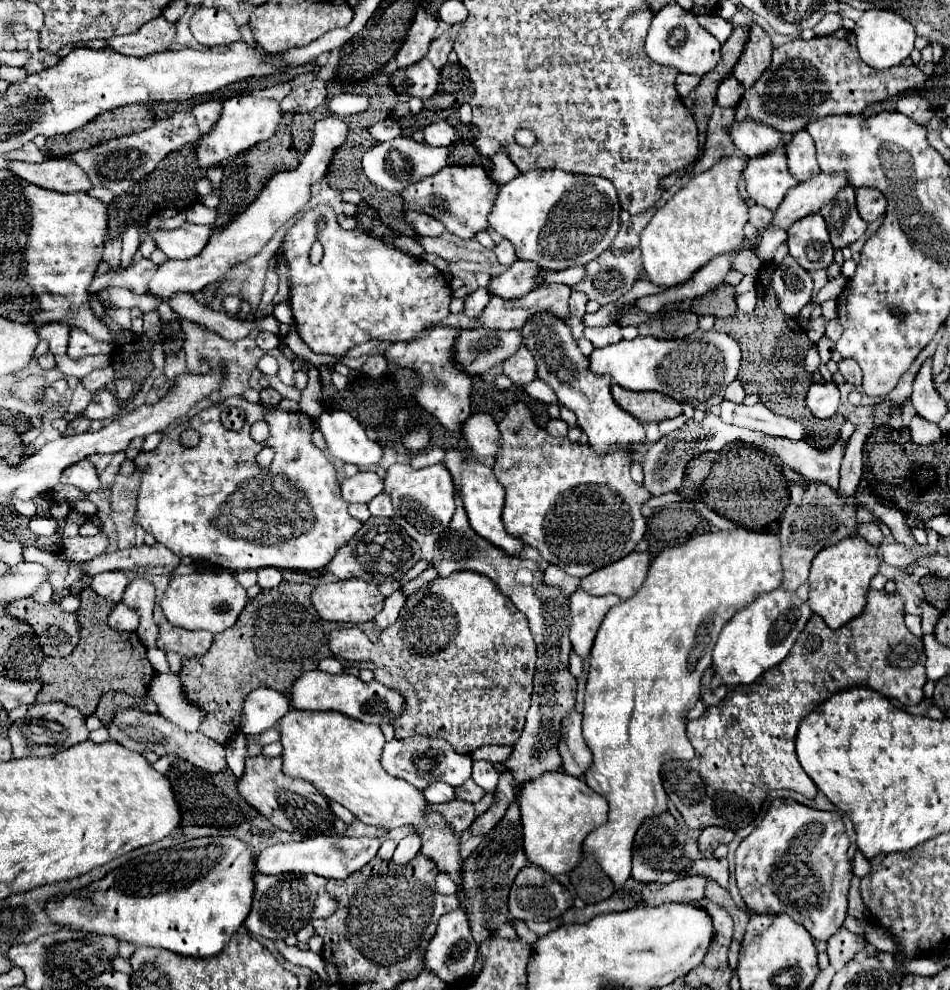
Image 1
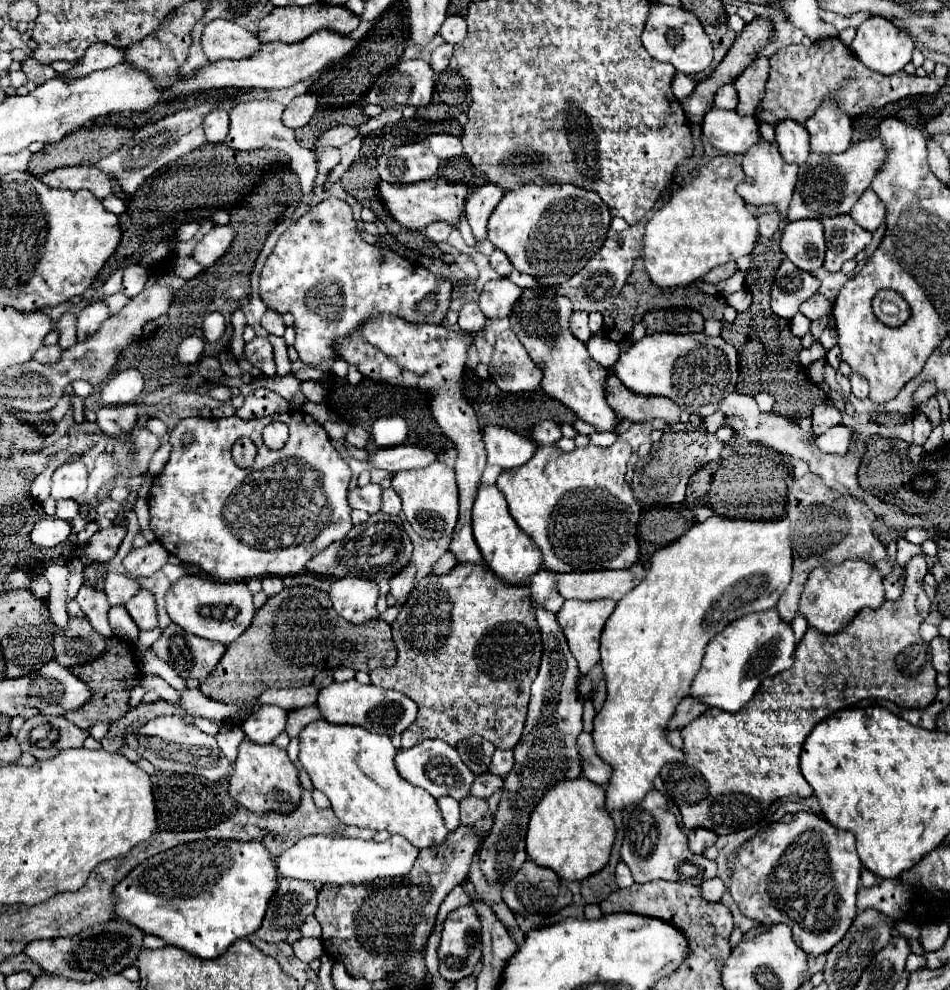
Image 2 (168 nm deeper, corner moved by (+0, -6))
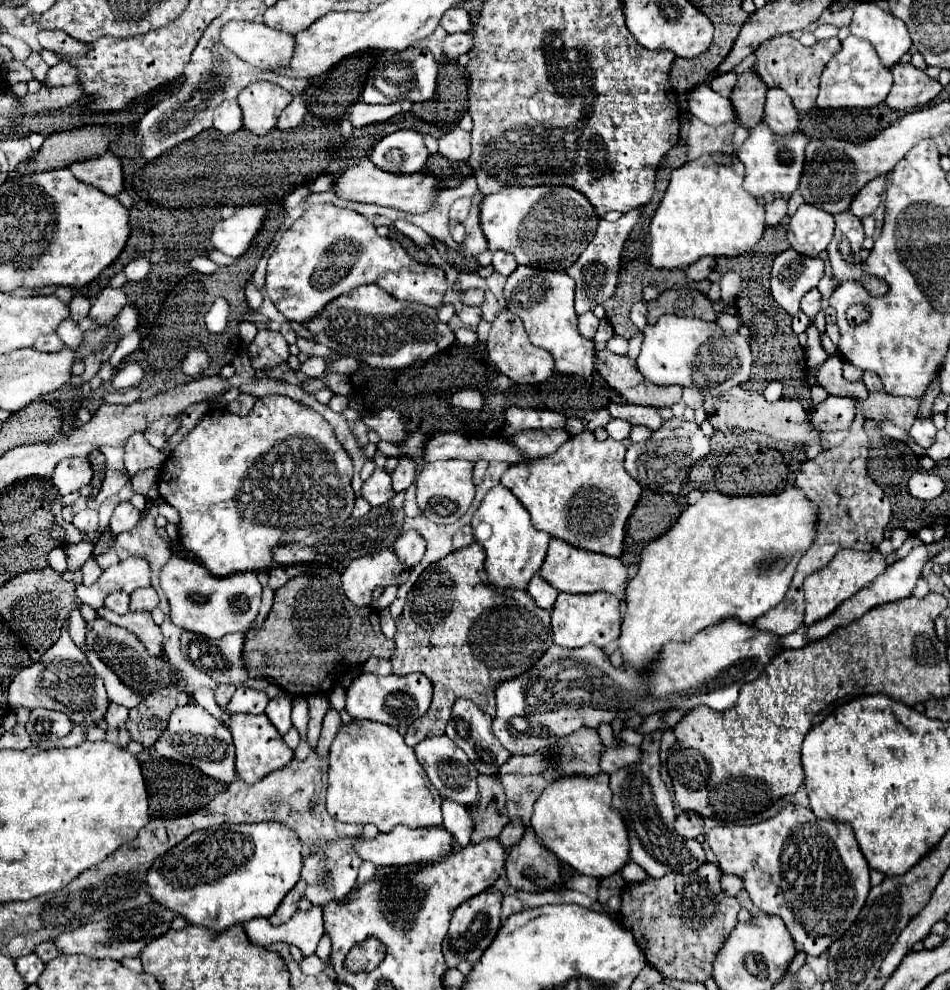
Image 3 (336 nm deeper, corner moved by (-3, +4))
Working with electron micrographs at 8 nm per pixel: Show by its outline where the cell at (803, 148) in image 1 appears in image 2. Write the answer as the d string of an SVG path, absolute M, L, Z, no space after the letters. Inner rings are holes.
M784 119L776 125L776 143L786 163L802 165L810 155L810 135L802 123Z

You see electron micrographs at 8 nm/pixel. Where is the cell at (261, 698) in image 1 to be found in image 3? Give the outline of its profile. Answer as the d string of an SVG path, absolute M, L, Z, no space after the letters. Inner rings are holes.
M287 693L273 697L265 709L265 715L277 727L277 731L281 735L285 735L293 727L293 723L291 723L291 697Z

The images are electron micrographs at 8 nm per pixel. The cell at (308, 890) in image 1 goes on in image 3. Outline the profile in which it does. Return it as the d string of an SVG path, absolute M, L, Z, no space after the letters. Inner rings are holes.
M301 879L301 881L285 895L285 899L283 899L281 905L277 907L277 911L269 917L269 923L271 923L271 925L281 925L281 923L289 921L291 915L297 911L297 903L299 903L299 899L301 899L303 895L305 895L305 881Z

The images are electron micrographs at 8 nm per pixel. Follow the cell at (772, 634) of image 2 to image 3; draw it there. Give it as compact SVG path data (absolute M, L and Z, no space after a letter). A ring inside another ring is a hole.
M739 621L711 625L691 641L665 643L655 661L645 669L613 667L609 655L597 645L565 649L553 643L531 669L495 687L497 713L493 717L493 733L517 755L535 753L581 727L597 729L615 719L627 721L635 715L647 717L669 709L691 711L699 705L727 711L737 703L741 685L757 679L779 651L777 635L757 631L753 625L741 625ZM511 717L523 717L527 731L517 731L511 725Z

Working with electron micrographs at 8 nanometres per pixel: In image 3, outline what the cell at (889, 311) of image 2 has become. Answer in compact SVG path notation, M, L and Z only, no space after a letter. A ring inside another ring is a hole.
M851 211L835 215L835 233L827 247L829 261L833 267L833 277L839 283L859 281L871 295L885 295L887 287L881 279L865 275L861 259L861 243L865 239L863 225Z

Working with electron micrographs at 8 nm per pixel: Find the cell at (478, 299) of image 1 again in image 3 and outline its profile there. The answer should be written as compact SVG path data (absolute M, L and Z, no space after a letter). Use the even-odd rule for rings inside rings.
M463 307L463 309L459 311L459 319L461 319L467 327L477 329L477 325L479 325L479 321L481 321L481 307Z

